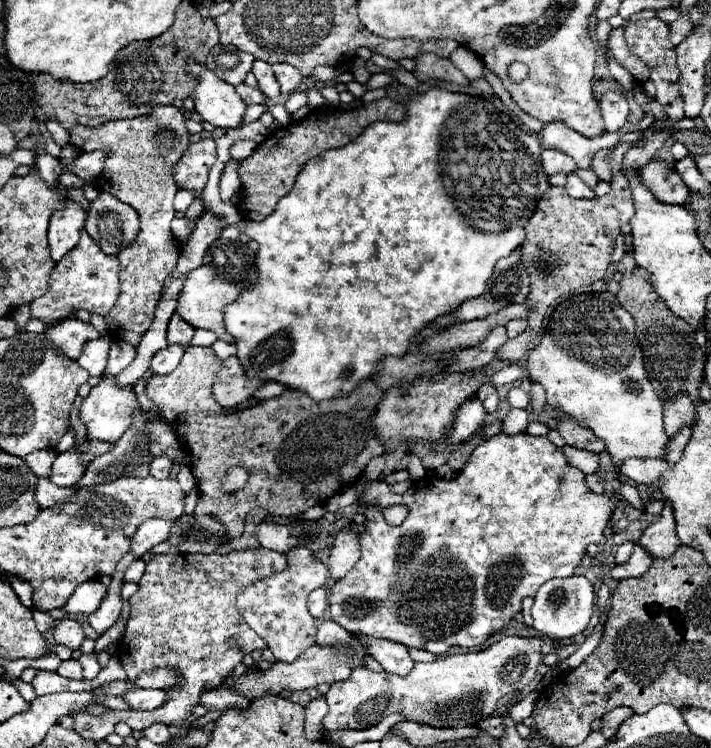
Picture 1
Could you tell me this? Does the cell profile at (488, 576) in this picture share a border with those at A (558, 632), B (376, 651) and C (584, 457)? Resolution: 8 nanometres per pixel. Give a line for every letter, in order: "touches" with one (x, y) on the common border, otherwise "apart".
A: touches (550, 579)
B: touches (381, 637)
C: touches (570, 464)

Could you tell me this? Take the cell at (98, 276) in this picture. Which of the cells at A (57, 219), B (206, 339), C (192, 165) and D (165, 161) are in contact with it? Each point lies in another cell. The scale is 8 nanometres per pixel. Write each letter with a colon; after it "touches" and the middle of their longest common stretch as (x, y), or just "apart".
A: touches (72, 248)
B: apart
C: apart
D: touches (119, 285)

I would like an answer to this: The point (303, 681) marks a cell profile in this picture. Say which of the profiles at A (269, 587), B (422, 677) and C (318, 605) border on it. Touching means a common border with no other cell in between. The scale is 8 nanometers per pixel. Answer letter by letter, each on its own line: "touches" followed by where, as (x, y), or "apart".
A: touches (296, 656)
B: touches (349, 675)
C: apart

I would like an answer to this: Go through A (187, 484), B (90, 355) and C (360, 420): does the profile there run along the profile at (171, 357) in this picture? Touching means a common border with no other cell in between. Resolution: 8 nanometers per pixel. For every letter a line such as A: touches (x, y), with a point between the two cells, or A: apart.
A: apart
B: apart
C: touches (174, 368)

